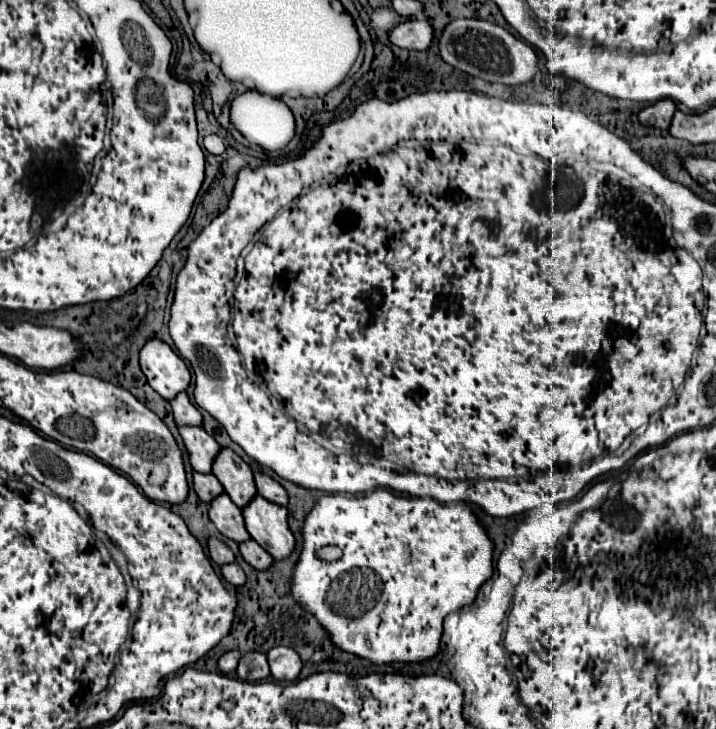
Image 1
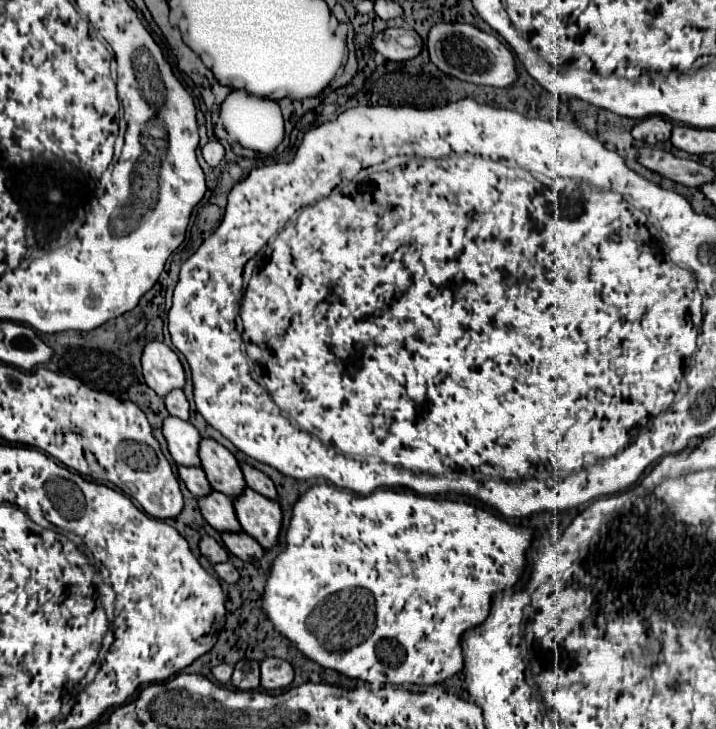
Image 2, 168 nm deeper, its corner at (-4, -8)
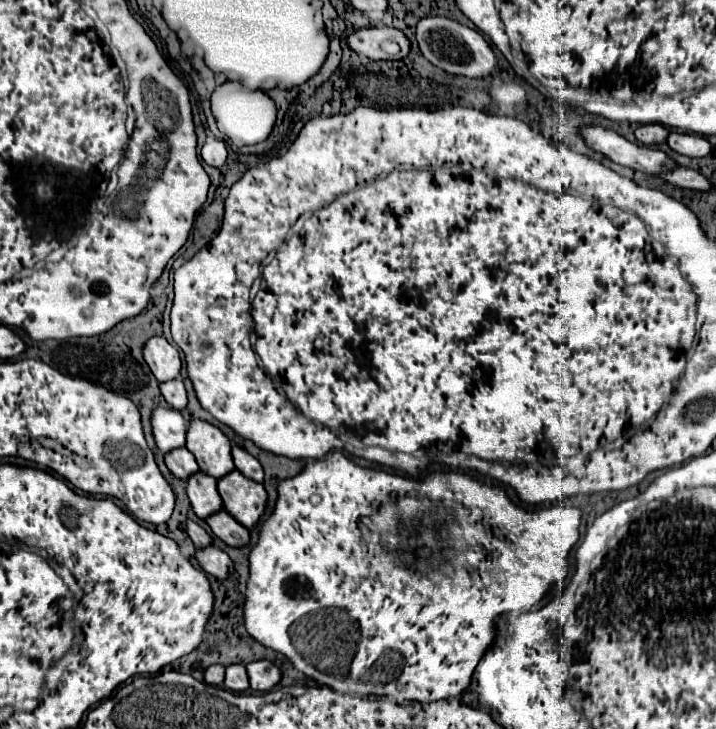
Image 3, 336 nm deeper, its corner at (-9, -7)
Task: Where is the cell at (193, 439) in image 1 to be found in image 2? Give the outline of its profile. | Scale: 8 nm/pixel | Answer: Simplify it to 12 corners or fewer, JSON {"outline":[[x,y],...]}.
{"outline":[[176,416],[162,422],[168,452],[176,464],[196,464],[202,438]]}

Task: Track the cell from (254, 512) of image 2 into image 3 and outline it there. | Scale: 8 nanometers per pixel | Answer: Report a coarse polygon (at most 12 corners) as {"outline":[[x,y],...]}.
{"outline":[[239,471],[217,489],[231,513],[255,529],[267,509],[267,491]]}

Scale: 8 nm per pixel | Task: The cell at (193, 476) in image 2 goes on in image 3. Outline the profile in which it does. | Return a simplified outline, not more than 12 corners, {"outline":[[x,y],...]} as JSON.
{"outline":[[185,447],[167,453],[165,463],[179,479],[199,473]]}

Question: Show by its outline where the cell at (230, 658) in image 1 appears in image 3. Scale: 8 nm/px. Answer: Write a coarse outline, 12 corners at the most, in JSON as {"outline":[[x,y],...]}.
{"outline":[[211,665],[205,683],[223,685],[225,665]]}

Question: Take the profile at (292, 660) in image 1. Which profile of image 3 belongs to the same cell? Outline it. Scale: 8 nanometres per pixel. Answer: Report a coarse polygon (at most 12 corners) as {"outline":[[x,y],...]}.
{"outline":[[253,661],[247,675],[253,691],[271,691],[281,681],[273,661]]}

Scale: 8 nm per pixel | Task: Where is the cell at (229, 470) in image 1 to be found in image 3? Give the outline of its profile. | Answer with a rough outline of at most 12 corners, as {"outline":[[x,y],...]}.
{"outline":[[191,421],[185,447],[215,479],[235,471],[231,443],[215,425]]}

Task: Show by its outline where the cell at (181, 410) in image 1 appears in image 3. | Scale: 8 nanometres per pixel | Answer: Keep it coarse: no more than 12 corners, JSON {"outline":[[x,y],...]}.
{"outline":[[181,379],[163,383],[161,393],[173,409],[187,407]]}

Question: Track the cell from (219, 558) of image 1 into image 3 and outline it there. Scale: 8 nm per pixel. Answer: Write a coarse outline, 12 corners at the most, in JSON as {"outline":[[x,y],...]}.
{"outline":[[187,521],[197,549],[213,545],[213,537],[197,523]]}

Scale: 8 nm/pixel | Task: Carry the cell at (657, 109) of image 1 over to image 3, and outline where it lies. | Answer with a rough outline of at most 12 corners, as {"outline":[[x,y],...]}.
{"outline":[[647,123],[635,129],[643,145],[667,141],[669,131],[661,125]]}

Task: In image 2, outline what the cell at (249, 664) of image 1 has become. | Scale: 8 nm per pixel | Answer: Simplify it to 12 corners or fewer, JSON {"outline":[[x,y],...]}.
{"outline":[[240,660],[234,666],[232,686],[256,690],[260,664]]}

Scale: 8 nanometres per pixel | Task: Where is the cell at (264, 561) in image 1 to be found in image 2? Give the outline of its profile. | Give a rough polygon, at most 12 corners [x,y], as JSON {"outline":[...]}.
{"outline":[[222,532],[222,542],[244,562],[258,560],[262,546],[250,534]]}

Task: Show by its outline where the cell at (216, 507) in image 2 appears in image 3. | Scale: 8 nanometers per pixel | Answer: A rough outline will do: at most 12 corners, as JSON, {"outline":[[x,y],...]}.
{"outline":[[201,471],[187,479],[187,495],[201,519],[223,509],[217,479]]}

